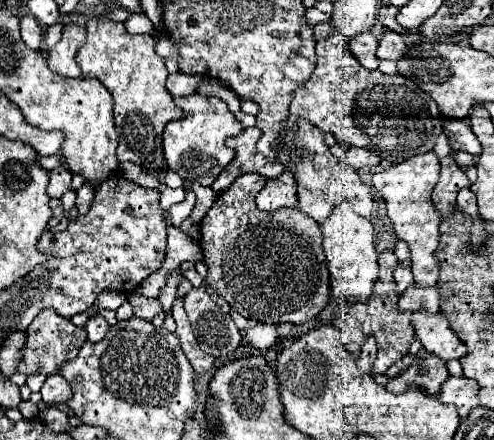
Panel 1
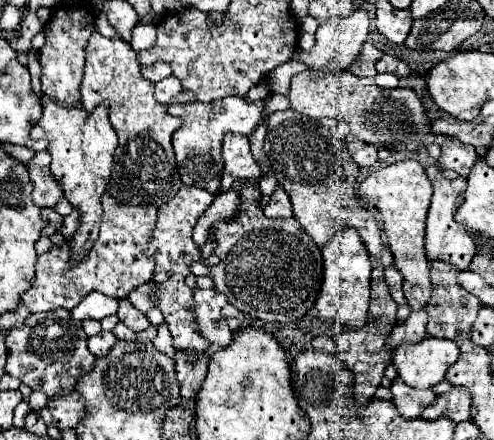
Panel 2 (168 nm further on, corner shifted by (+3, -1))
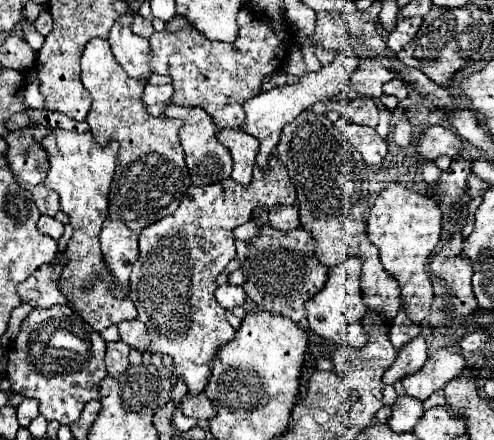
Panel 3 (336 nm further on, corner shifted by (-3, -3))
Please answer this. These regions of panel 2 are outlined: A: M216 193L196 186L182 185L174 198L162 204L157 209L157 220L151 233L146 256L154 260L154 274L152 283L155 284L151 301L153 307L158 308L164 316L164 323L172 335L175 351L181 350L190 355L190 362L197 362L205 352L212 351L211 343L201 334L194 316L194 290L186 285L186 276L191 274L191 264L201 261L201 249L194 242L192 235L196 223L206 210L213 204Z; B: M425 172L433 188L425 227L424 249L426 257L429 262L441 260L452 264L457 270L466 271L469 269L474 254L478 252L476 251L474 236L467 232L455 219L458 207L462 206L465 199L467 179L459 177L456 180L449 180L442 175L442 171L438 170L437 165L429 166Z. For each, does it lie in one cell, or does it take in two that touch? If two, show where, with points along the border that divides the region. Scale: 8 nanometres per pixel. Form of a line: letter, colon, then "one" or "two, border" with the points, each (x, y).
A: one
B: one

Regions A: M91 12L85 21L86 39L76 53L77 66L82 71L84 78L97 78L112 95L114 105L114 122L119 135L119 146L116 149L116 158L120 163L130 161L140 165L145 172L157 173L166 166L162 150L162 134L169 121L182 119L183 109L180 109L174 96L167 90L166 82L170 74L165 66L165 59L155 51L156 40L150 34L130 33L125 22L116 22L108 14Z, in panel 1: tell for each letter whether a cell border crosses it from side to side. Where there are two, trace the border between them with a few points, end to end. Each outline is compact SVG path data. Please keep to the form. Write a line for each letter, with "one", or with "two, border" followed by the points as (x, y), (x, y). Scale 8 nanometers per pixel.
A: one

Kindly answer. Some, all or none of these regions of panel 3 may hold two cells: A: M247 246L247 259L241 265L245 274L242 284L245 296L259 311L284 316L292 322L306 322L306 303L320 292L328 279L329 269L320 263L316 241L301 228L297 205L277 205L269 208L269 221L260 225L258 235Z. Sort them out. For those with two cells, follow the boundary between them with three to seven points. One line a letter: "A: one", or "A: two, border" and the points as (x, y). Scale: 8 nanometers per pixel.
A: two, border (267, 224), (284, 231), (300, 227)

